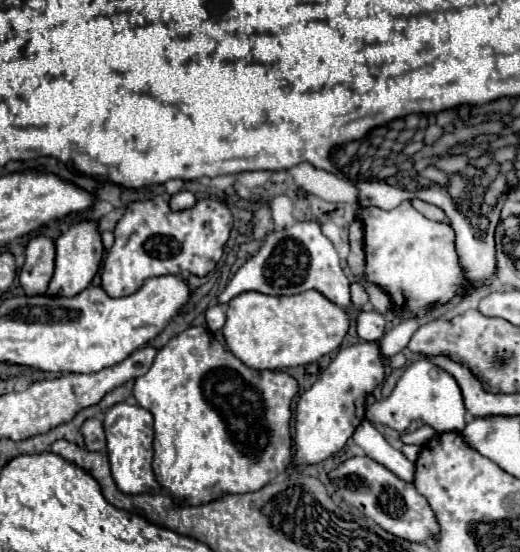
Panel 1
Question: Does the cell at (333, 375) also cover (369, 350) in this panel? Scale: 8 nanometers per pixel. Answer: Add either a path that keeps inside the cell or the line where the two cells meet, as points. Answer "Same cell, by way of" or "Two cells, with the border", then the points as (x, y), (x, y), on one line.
Same cell, by way of (341, 373), (351, 371)

